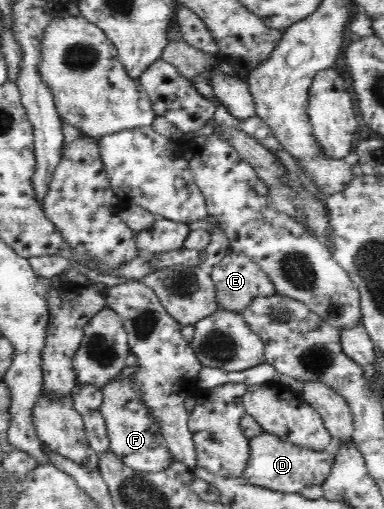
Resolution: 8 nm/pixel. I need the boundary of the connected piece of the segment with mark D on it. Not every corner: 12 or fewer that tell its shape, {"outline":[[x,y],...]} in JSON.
{"outline":[[268,432],[242,477],[281,493],[322,486],[335,457]]}

